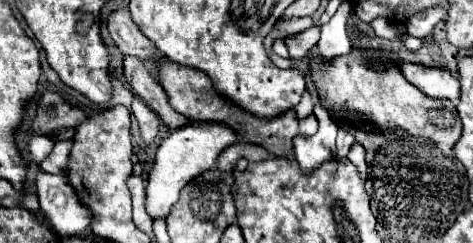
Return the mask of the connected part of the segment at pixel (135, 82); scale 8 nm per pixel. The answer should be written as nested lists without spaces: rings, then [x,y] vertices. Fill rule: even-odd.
[[[130,56],[124,58],[124,76],[132,86],[132,90],[158,114],[164,126],[168,126],[170,130],[176,130],[178,126],[184,126],[188,122],[188,118],[178,114],[170,106],[168,96],[162,90],[160,82],[146,70],[146,66],[138,58],[130,58]]]

